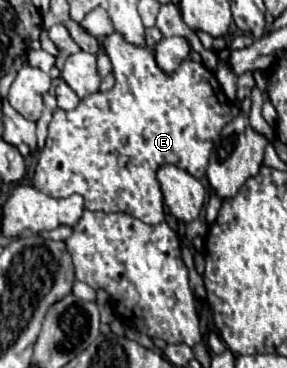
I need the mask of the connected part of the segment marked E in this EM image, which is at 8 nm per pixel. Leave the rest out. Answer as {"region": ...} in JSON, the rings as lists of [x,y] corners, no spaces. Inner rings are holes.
{"region":[[[113,32],[105,36],[103,48],[113,64],[115,86],[109,92],[95,92],[79,102],[71,112],[55,110],[49,124],[49,138],[39,156],[33,186],[47,196],[67,198],[71,194],[81,194],[85,198],[87,210],[101,212],[125,212],[145,224],[159,224],[163,214],[163,194],[155,178],[157,166],[175,164],[187,170],[195,178],[205,176],[209,154],[213,148],[211,140],[217,140],[221,128],[231,122],[231,102],[225,98],[221,86],[215,80],[215,74],[209,72],[203,64],[185,60],[175,74],[163,74],[153,58],[153,52],[125,42],[121,34]],[[117,156],[129,156],[129,162],[123,170],[117,166]]]}

